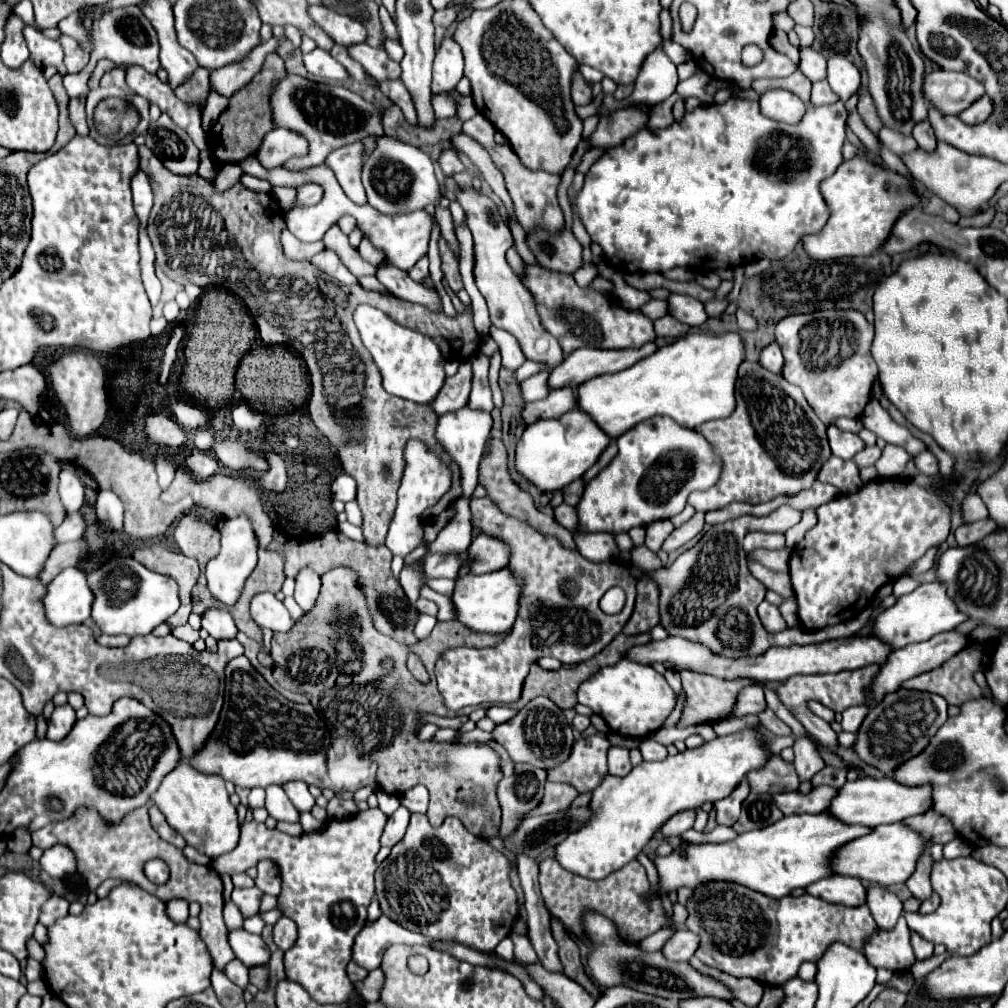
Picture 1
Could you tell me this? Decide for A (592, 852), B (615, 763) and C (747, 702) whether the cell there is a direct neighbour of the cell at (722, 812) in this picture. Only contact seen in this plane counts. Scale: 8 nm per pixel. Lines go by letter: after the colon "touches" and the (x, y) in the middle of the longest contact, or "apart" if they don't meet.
A: touches (731, 792)
B: apart
C: apart

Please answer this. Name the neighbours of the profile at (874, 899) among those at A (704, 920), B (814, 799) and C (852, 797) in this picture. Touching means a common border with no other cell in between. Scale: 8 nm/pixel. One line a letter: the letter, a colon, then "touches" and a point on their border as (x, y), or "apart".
A: touches (871, 915)
B: apart
C: apart

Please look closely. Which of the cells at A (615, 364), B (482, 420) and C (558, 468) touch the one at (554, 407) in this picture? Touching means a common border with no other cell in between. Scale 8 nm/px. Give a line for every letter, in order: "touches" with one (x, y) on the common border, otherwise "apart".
A: touches (564, 387)
B: apart
C: touches (552, 418)

